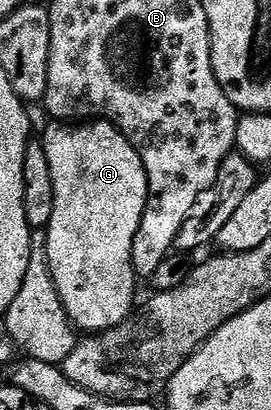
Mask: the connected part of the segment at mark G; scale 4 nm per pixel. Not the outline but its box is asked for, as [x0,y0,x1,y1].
[42,123,148,332]

